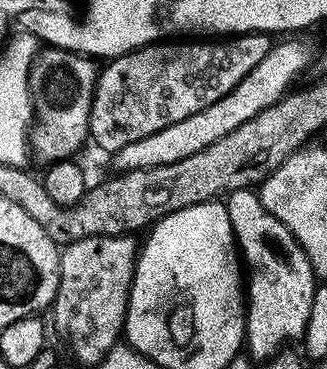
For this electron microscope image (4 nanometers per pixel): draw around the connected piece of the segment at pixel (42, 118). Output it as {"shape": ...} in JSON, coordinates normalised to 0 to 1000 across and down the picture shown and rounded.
{"shape":[[[162,127],[153,138],[165,157],[116,149],[104,173],[86,182],[86,233],[98,260],[98,301],[110,331],[89,347],[86,388],[116,420],[131,420],[141,436],[202,436],[251,398],[251,385],[266,385],[275,363],[275,298],[287,271],[287,233],[300,225],[306,182],[278,152],[254,149],[235,138],[196,138],[183,127]]]}

